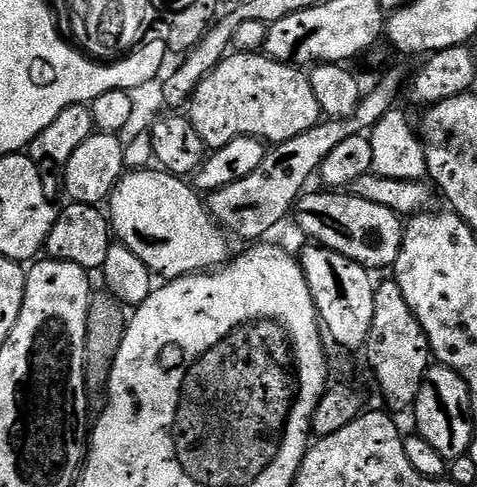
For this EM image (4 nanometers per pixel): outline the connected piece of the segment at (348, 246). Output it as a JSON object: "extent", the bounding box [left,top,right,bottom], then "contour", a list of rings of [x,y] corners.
{"extent":[295,192,405,272],"contour":[[[348,192],[309,193],[298,198],[295,219],[310,243],[341,253],[370,272],[388,271],[396,264],[405,235],[401,215]]]}

